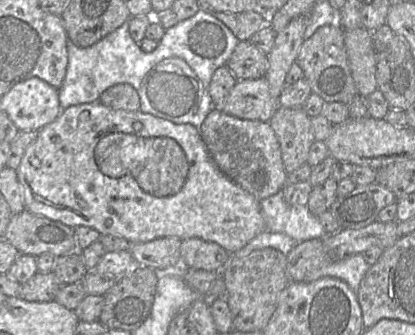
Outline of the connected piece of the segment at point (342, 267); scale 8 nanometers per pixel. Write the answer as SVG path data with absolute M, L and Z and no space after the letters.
M353 254L309 272L301 282L313 282L324 277L333 277L347 283L357 293L361 280L369 269L362 254Z

